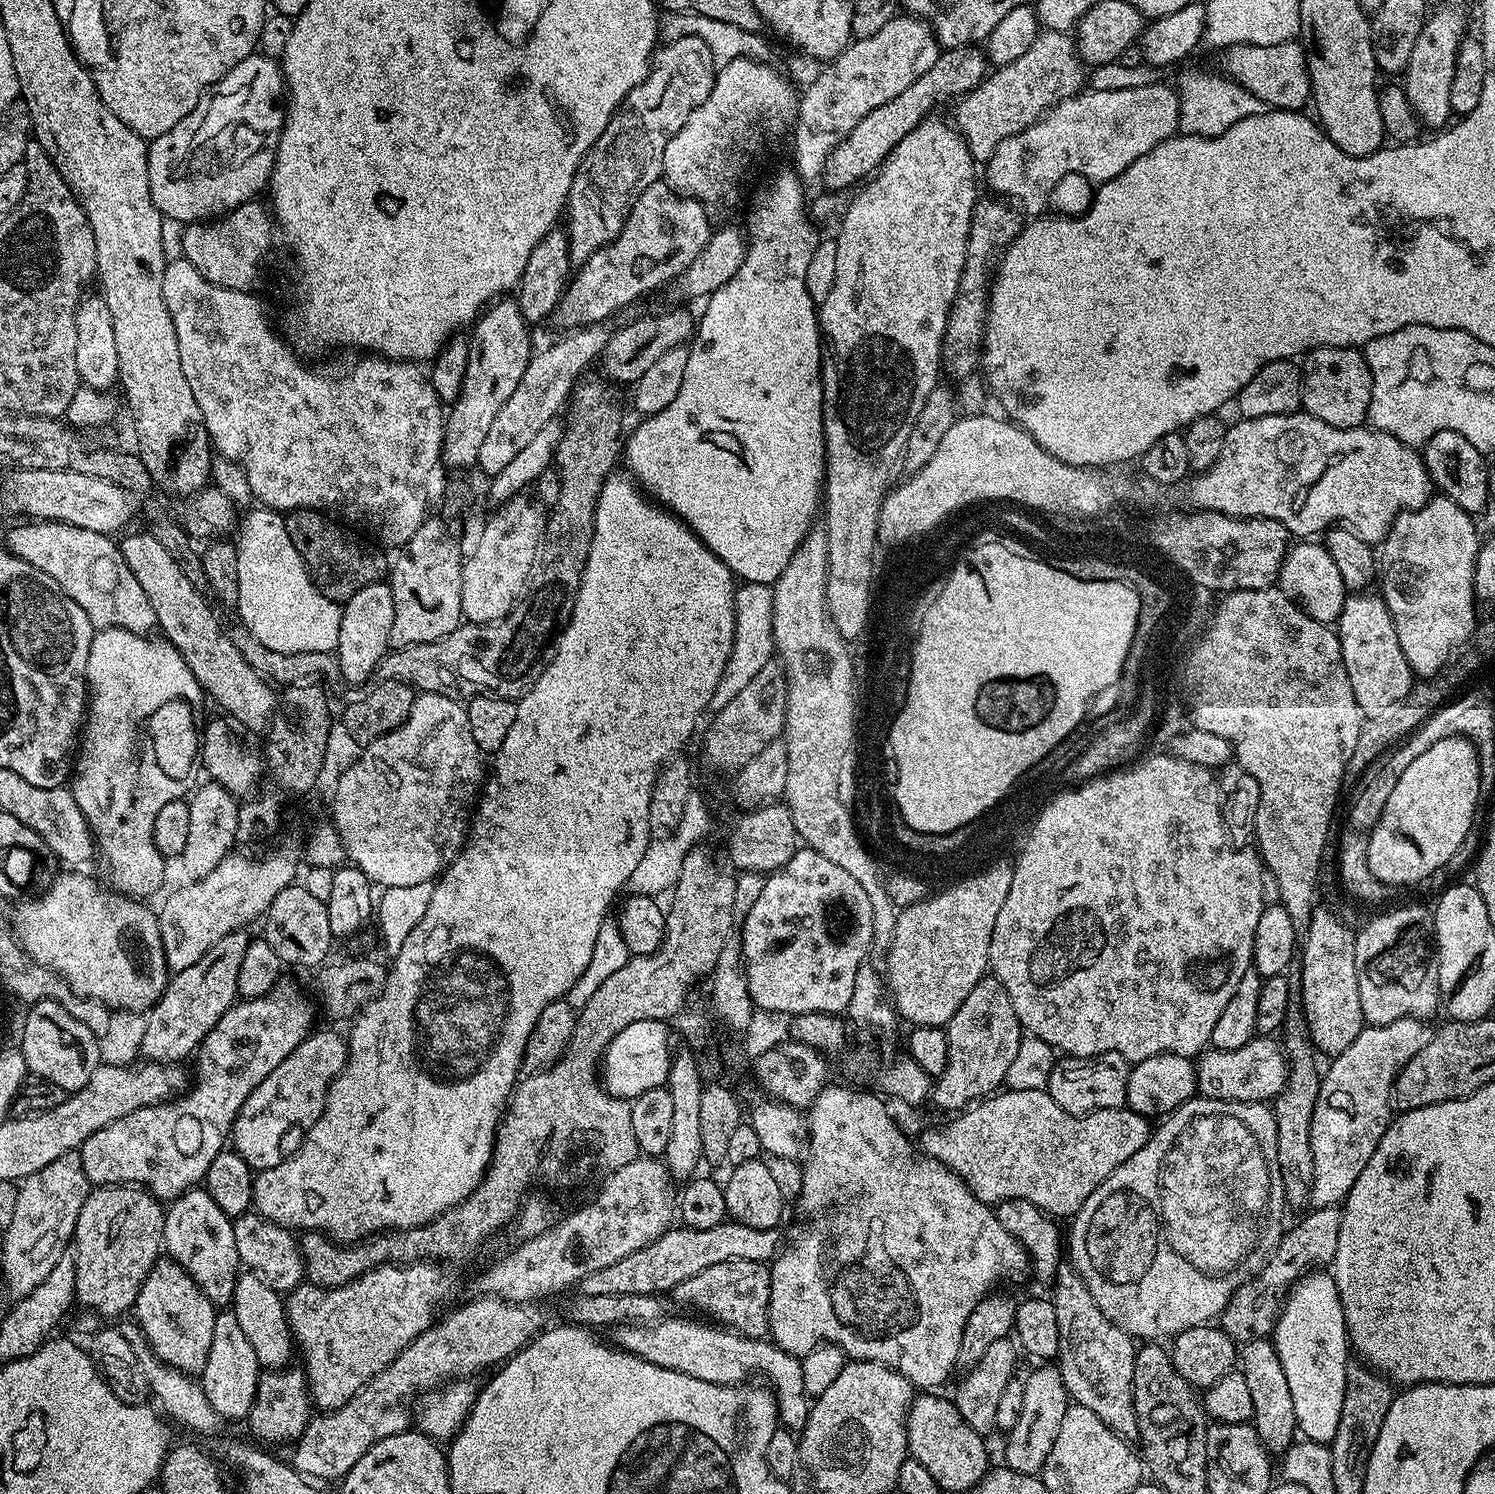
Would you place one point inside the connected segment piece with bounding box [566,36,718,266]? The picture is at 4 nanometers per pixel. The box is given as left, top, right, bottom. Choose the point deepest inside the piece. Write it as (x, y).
(629, 156)

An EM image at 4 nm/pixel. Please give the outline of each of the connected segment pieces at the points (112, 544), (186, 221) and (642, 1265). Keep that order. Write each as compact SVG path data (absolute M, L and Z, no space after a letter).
M59 520L20 523L24 524L8 532L8 551L54 578L60 589L86 610L93 629L115 626L141 634L151 633L157 623L146 590L138 586L138 578L134 578L130 566L126 566L124 555L111 535L61 524Z
M263 54L248 56L222 77L211 89L210 95L202 99L173 129L148 144L150 198L161 216L169 221L181 220L184 226L208 222L225 212L233 212L239 204L249 203L255 192L269 187L280 131L284 128L284 112L276 103L279 100L281 103L285 88L281 65L273 57Z
M726 1220L709 1230L694 1230L683 1226L673 1226L662 1233L654 1242L650 1242L642 1250L634 1250L622 1262L614 1262L614 1266L606 1266L606 1270L598 1270L581 1280L578 1288L583 1295L596 1294L646 1294L656 1296L669 1293L678 1282L700 1273L719 1262L730 1260L758 1261L769 1263L775 1259L778 1251L776 1244L776 1228L754 1228L733 1220Z

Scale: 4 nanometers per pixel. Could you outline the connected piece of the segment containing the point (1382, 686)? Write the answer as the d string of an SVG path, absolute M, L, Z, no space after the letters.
M1352 594L1345 599L1334 631L1340 638L1342 658L1354 698L1361 713L1371 718L1386 710L1386 706L1406 698L1414 683L1414 673L1402 654L1402 646L1398 646L1398 634L1394 630L1392 616L1384 605L1384 597L1368 595Z

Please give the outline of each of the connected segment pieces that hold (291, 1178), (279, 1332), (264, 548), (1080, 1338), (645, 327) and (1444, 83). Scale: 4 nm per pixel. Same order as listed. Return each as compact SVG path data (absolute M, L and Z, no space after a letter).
M613 474L608 477L608 481L602 486L600 501L596 503L594 535L590 542L590 554L588 555L586 566L584 567L582 582L580 583L578 594L576 595L572 617L566 626L566 630L560 635L559 644L555 647L556 656L550 662L550 666L546 666L546 670L540 675L538 682L534 682L534 686L530 691L528 691L526 695L520 697L516 705L514 726L510 726L510 734L506 734L506 742L502 742L502 746L494 754L496 769L494 769L493 772L491 769L490 775L485 779L482 785L478 803L475 805L468 826L468 835L464 837L464 846L452 860L452 863L444 869L442 878L435 881L432 893L430 894L430 902L426 906L426 914L422 914L420 921L412 925L412 929L406 938L406 942L402 942L402 950L398 950L394 953L393 960L396 961L393 962L392 968L390 964L390 967L387 969L384 978L384 987L380 989L375 998L369 1000L367 1004L361 1007L360 1011L356 1013L354 1019L351 1021L351 1024L353 1023L352 1029L350 1029L349 1032L346 1032L348 1063L345 1064L344 1070L336 1075L332 1085L328 1087L328 1093L324 1099L324 1114L312 1123L312 1128L306 1133L304 1143L300 1145L299 1152L295 1153L291 1158L283 1160L278 1166L266 1168L255 1173L252 1182L252 1202L255 1211L266 1220L272 1220L274 1223L281 1224L291 1230L323 1232L325 1236L331 1236L332 1239L337 1242L360 1242L365 1238L371 1237L373 1234L379 1234L389 1230L417 1228L423 1224L430 1224L435 1216L441 1216L446 1210L458 1206L473 1192L473 1190L475 1190L475 1188L480 1187L480 1182L483 1180L484 1174L487 1172L488 1166L492 1162L492 1150L496 1146L496 1130L499 1128L500 1122L504 1118L509 1099L518 1083L518 1077L522 1072L526 1042L530 1038L532 1031L536 1028L536 1023L542 1014L542 1010L546 1010L546 1006L550 1006L550 1002L567 997L569 990L576 985L580 975L590 966L590 958L594 954L594 946L598 942L598 930L602 923L602 915L600 916L600 900L610 899L611 896L619 890L620 884L622 888L622 872L620 876L620 868L624 868L623 870L627 870L628 872L633 872L635 867L638 866L638 862L642 862L642 854L646 847L644 832L646 833L652 829L650 826L650 794L656 785L656 773L660 771L665 762L671 760L673 756L681 751L680 747L683 746L684 740L691 738L692 731L695 730L696 723L699 722L700 715L704 712L704 707L709 707L709 705L713 703L713 696L716 692L716 688L719 686L725 668L728 666L728 659L732 652L732 643L735 641L736 588L734 587L734 577L730 569L727 568L727 566L725 566L724 563L721 562L721 560L719 560L719 558L714 555L713 552L710 551L689 528L687 528L687 526L685 526L685 524L676 516L672 515L671 512L653 503L653 501L649 499L649 497L645 495L645 493L641 491L627 475L624 476Z
M251 1270L241 1271L237 1275L230 1311L234 1318L238 1318L261 1369L280 1370L291 1361L288 1359L292 1356L292 1348L294 1349L294 1337L288 1327L284 1300L281 1293L264 1276Z
M272 508L254 510L241 521L236 534L236 569L239 596L236 607L243 627L271 651L294 654L335 651L341 630L341 605L321 594L313 585L298 550L286 531L284 516Z
M1061 1267L1056 1273L1054 1287L1050 1299L1054 1314L1058 1314L1058 1367L1069 1397L1086 1406L1086 1410L1094 1410L1114 1434L1129 1442L1139 1441L1138 1418L1132 1405L1132 1375L1137 1350L1133 1337L1098 1310L1098 1302L1094 1302L1084 1279L1071 1267Z
M684 308L664 312L661 316L640 316L609 335L598 364L604 367L603 375L609 381L618 380L632 386L638 378L642 378L642 374L646 374L646 370L650 370L650 366L654 366L654 362L658 362L658 358L662 358L662 354L666 354L666 350L687 345L693 335L694 316Z
M1440 8L1433 16L1431 13L1425 19L1422 30L1418 34L1418 42L1414 42L1410 62L1404 67L1402 73L1404 96L1408 99L1413 114L1417 116L1413 117L1425 129L1443 129L1449 123L1448 116L1453 115L1450 106L1450 86L1456 73L1456 59L1460 43L1465 39L1463 14L1456 8Z

